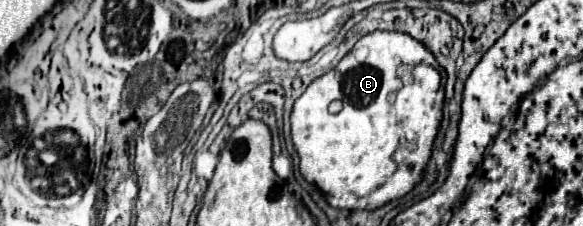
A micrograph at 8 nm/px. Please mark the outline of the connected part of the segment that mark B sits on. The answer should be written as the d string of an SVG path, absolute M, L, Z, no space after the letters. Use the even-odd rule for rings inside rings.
M374 31L374 33L368 33L364 37L358 39L358 43L354 45L354 49L332 69L328 71L326 75L318 77L316 81L312 81L308 85L308 89L302 93L302 97L296 99L294 103L294 109L292 109L292 115L290 115L290 123L292 123L292 143L294 143L294 149L300 157L300 173L302 177L308 181L308 183L314 183L324 195L326 195L326 201L330 207L334 209L378 209L382 205L386 205L388 201L394 201L394 199L400 199L404 197L408 191L412 191L420 181L422 181L422 175L424 175L424 169L430 161L430 153L432 153L432 147L434 147L434 141L436 141L436 135L440 131L440 123L442 123L442 107L444 107L444 69L440 69L436 57L432 57L432 53L428 53L428 49L424 45L420 45L420 41L408 37L406 33L398 33L398 31ZM334 99L340 99L344 103L344 109L336 115L330 115L328 113L328 105L334 101Z

